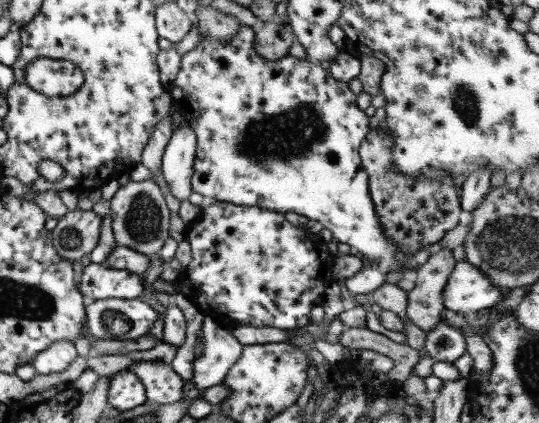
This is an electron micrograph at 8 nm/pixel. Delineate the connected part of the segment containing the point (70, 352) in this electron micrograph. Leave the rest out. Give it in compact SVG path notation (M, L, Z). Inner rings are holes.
M58 340L39 351L31 364L38 374L55 374L64 371L78 356L75 344Z

